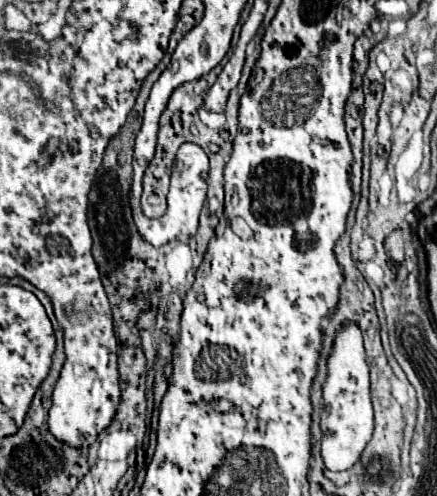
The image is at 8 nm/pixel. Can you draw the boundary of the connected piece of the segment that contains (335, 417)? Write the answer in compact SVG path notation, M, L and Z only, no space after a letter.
M346 323L334 341L334 351L328 359L328 379L324 383L324 411L322 411L322 421L320 427L324 431L322 437L322 459L324 465L330 471L344 471L350 469L362 455L366 443L372 437L372 429L374 429L374 411L372 411L372 403L370 403L370 377L368 377L368 363L364 359L364 345L362 345L362 333L358 331L358 327L354 327L354 323Z

